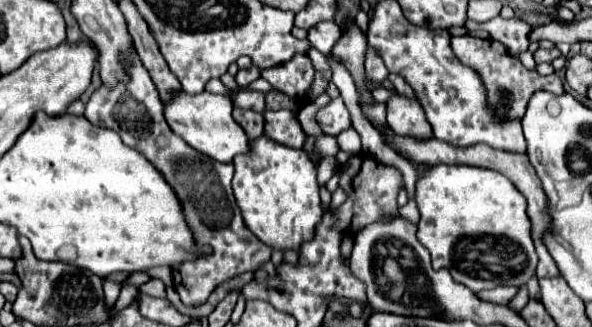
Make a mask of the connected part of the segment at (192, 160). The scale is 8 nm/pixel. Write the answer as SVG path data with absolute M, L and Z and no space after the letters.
M133 48L129 50L129 66L125 72L129 76L127 84L119 82L113 88L101 86L91 94L85 116L95 126L115 130L121 136L123 144L135 148L159 172L163 172L163 178L175 190L175 196L183 206L187 226L191 226L191 234L195 234L195 246L211 246L211 254L199 254L199 258L191 262L173 266L173 282L181 302L185 306L201 306L217 284L247 270L253 272L263 262L267 262L271 248L259 242L259 238L255 238L255 234L247 230L241 218L241 210L235 204L231 190L233 162L215 162L187 146L187 142L171 132L163 116L159 92L155 90L151 76L147 74Z

